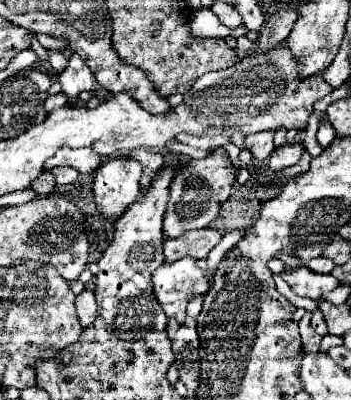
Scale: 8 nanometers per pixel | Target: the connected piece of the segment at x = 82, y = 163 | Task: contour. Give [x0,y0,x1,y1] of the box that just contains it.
[43,146,101,174]

